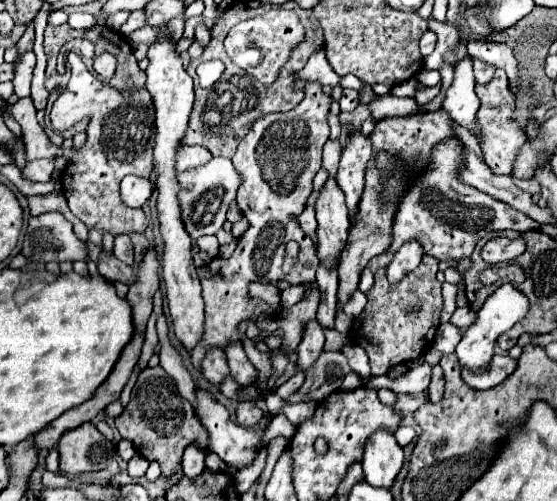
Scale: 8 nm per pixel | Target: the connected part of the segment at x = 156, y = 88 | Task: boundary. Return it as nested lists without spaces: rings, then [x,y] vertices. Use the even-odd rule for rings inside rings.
[[[168,33],[160,37],[158,43],[150,45],[148,49],[150,65],[146,69],[148,81],[146,89],[150,91],[156,107],[156,145],[154,145],[154,187],[158,191],[158,221],[160,221],[160,233],[164,241],[164,255],[162,255],[162,275],[166,283],[166,297],[168,297],[168,309],[172,315],[176,337],[184,343],[188,351],[194,349],[194,345],[202,339],[204,333],[204,299],[200,289],[200,279],[196,277],[196,265],[192,261],[192,239],[188,237],[188,231],[184,229],[184,223],[180,219],[180,185],[176,181],[176,153],[182,145],[182,137],[188,129],[188,119],[194,105],[194,85],[192,77],[184,71],[180,55],[174,51],[174,43],[168,39]]]

